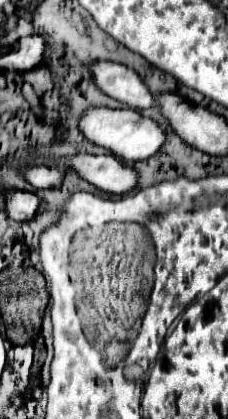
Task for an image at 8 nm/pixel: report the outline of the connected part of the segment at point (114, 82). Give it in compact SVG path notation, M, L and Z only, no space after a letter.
M112 61L90 63L94 85L108 97L120 101L130 109L146 109L154 105L154 95L144 85L140 75L126 65Z

